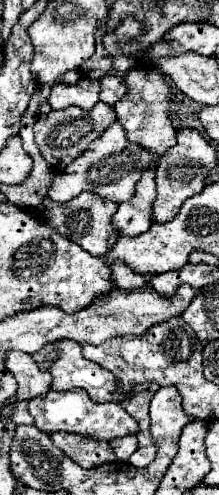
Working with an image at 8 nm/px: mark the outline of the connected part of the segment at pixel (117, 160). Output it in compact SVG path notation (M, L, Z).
M116 120L100 138L96 138L96 142L92 142L92 146L88 146L88 150L80 158L76 158L76 162L72 162L72 166L56 174L50 188L50 198L54 198L56 202L68 202L80 192L88 190L116 204L128 202L136 192L136 184L142 178L144 170L148 170L154 162L158 162L158 154L128 142L122 124Z

